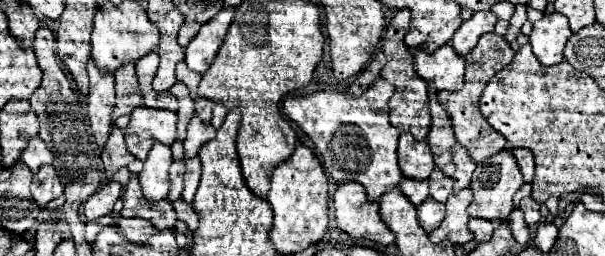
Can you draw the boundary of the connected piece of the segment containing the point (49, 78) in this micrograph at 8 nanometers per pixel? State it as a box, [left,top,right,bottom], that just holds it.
[29,25,101,225]

